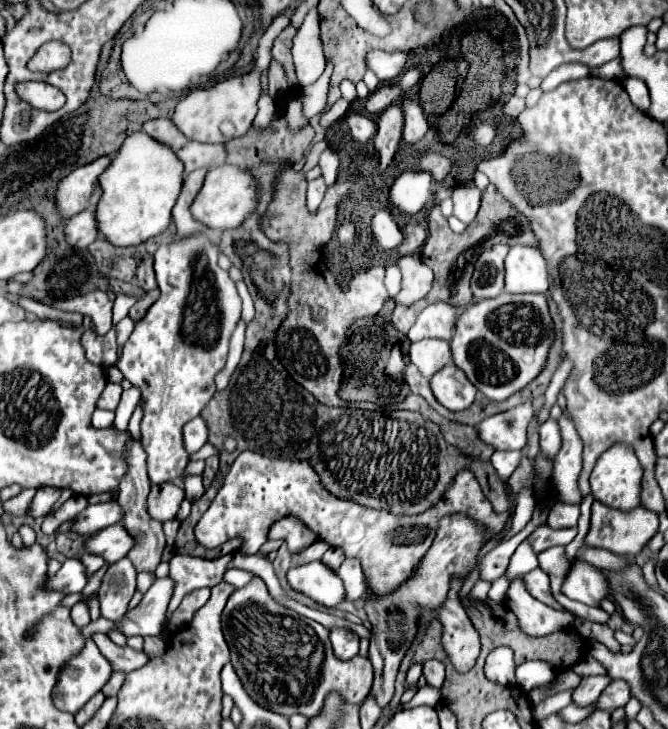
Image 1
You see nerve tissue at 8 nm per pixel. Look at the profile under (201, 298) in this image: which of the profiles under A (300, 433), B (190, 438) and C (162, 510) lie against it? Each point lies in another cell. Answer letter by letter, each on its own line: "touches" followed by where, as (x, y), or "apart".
A: touches (208, 402)
B: touches (182, 433)
C: touches (161, 483)

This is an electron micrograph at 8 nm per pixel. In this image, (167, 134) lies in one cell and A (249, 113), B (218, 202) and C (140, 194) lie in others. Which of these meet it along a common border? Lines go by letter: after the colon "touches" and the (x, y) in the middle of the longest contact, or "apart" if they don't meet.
A: touches (180, 129)
B: apart
C: touches (159, 141)

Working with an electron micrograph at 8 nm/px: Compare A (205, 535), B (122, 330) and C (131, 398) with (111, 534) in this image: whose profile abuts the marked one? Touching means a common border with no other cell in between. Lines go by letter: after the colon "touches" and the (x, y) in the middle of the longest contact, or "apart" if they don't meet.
A: apart
B: apart
C: apart

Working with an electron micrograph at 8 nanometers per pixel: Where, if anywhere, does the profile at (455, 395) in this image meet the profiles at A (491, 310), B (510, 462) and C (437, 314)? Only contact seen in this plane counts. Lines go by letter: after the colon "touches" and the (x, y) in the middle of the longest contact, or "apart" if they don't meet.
A: touches (467, 377)
B: apart
C: apart

